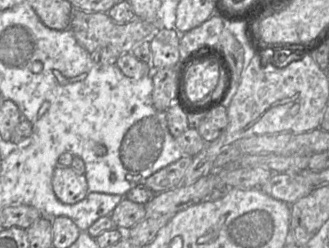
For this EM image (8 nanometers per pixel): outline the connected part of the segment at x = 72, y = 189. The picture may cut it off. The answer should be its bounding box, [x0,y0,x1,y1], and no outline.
[52,167,89,205]

